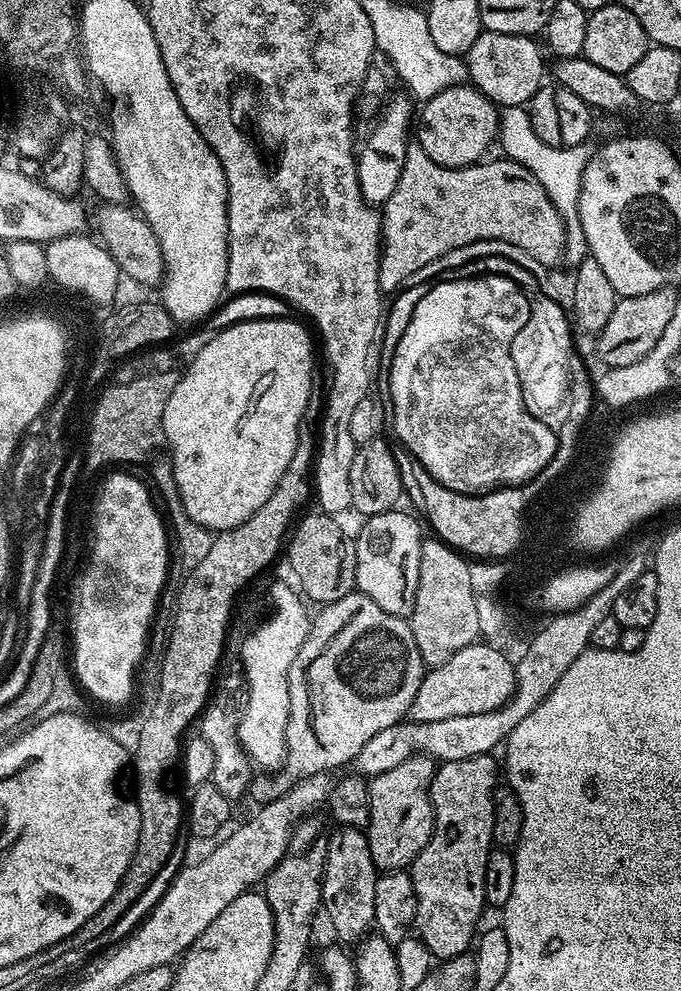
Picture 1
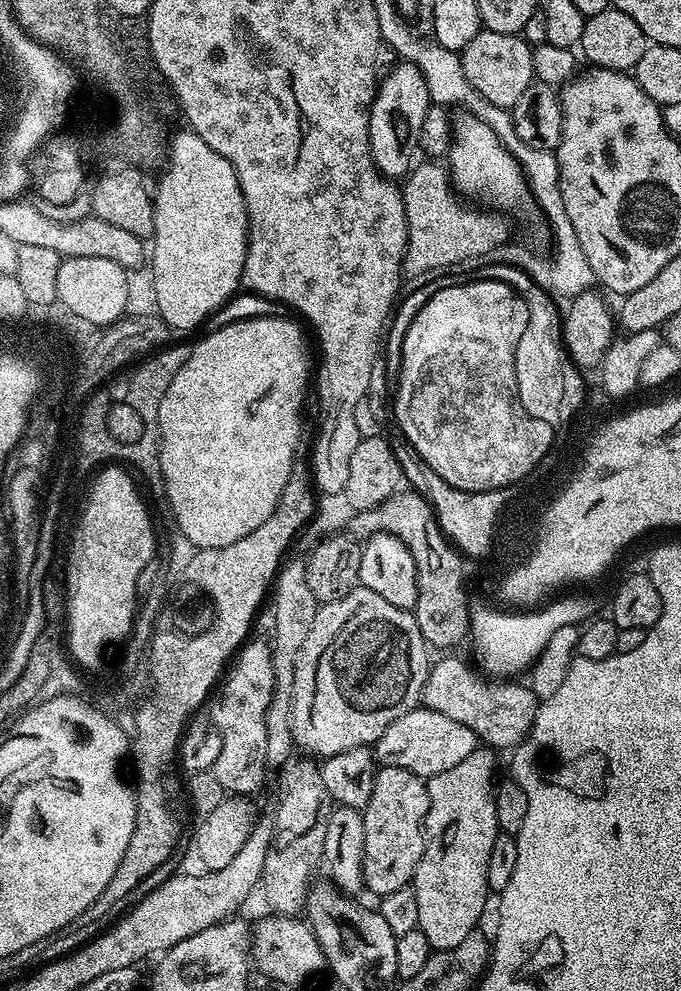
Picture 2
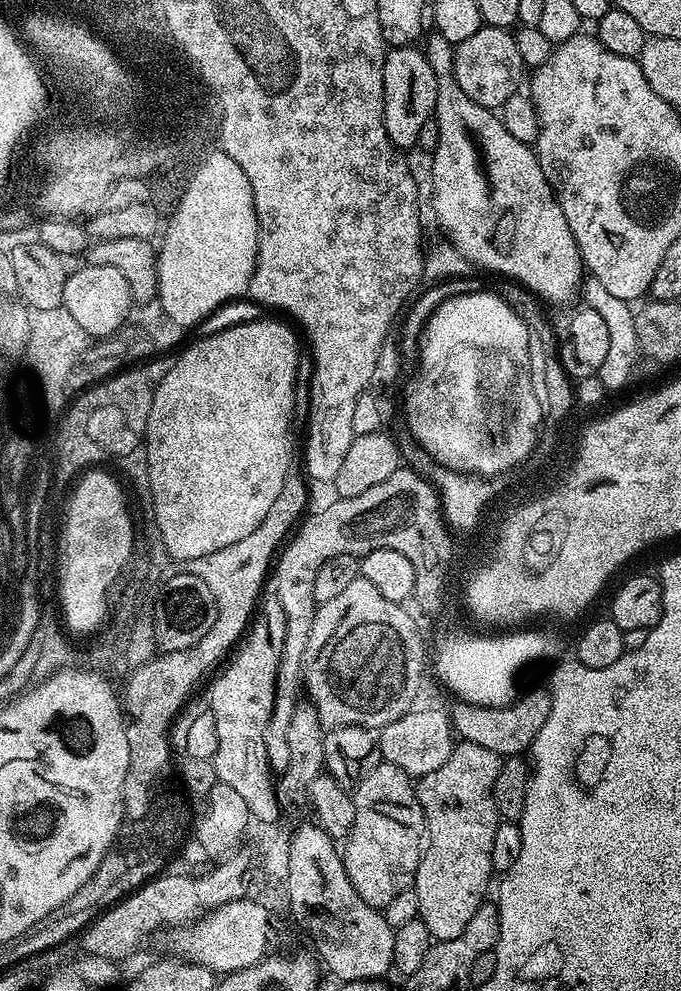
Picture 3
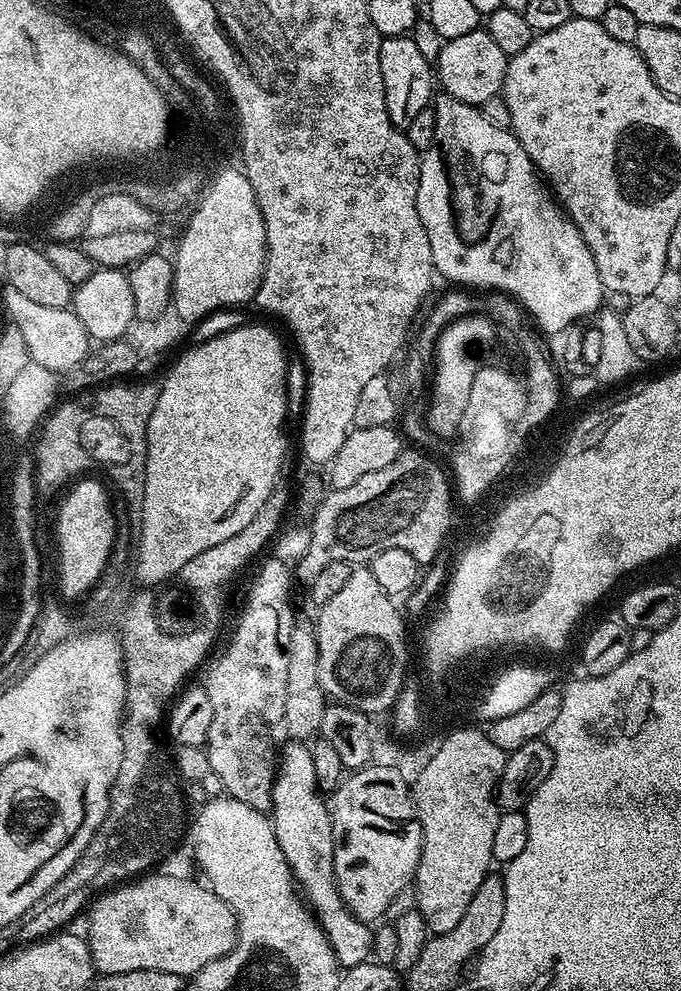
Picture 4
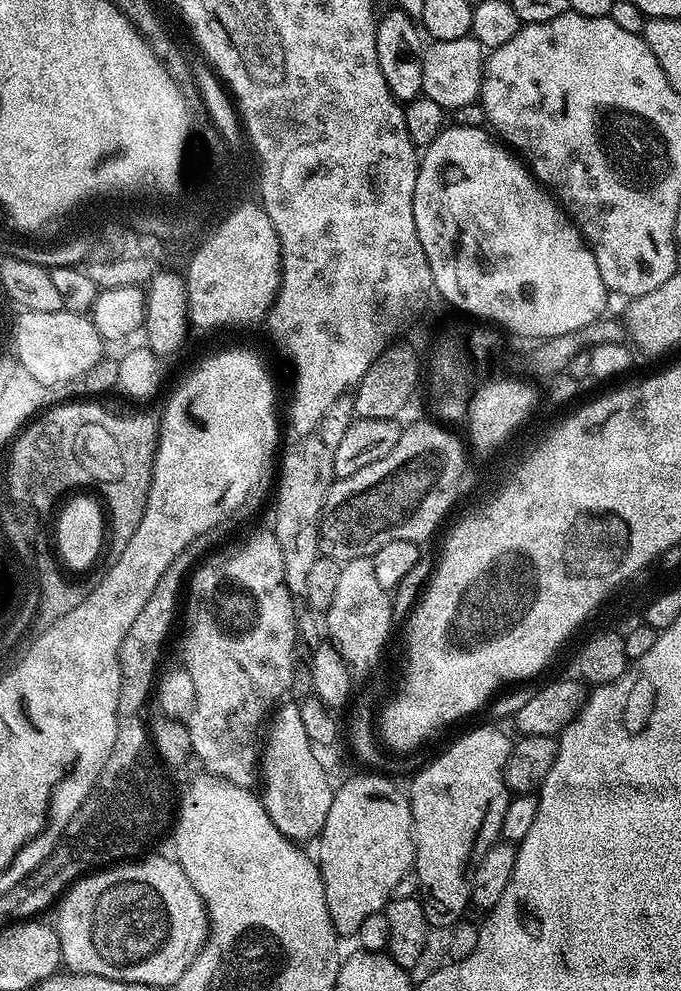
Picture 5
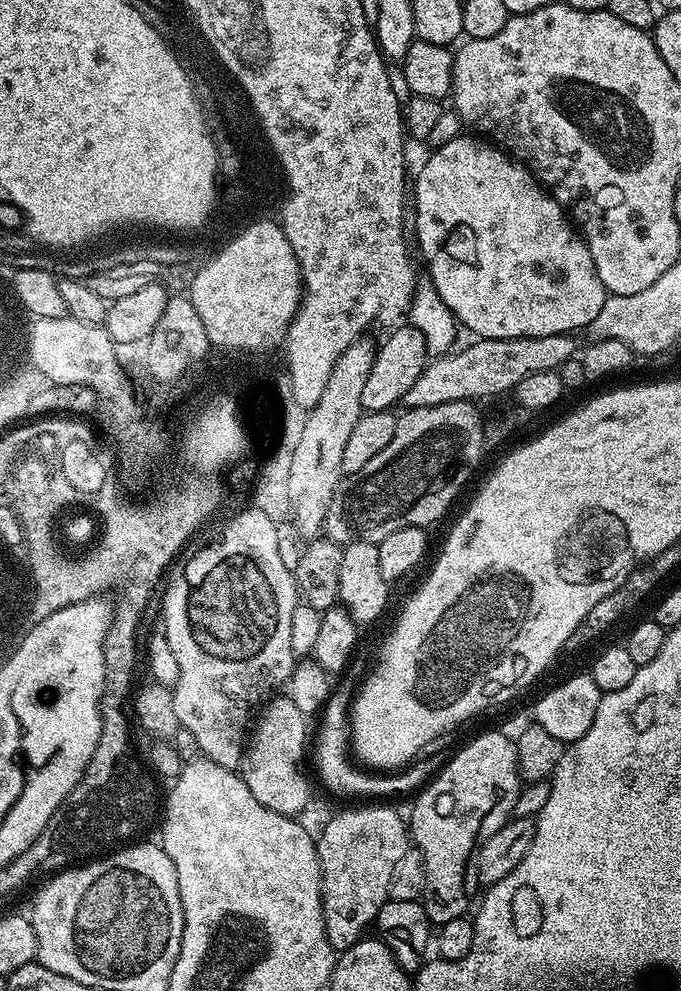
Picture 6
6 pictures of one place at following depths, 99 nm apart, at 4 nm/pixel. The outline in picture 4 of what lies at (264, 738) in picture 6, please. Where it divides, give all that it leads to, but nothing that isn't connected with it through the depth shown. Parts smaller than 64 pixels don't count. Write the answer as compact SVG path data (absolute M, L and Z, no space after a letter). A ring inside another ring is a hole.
M289 739L288 745L281 747L278 752L276 765L276 782L272 786L272 811L270 819L272 829L276 831L278 846L282 850L284 860L290 866L292 879L296 881L303 899L317 922L322 926L326 938L336 955L336 962L341 969L347 970L365 963L372 952L372 932L367 923L359 920L346 906L342 894L334 878L334 830L332 829L332 814L330 804L322 795L320 785L316 782L316 767L311 757L312 749L307 743Z

